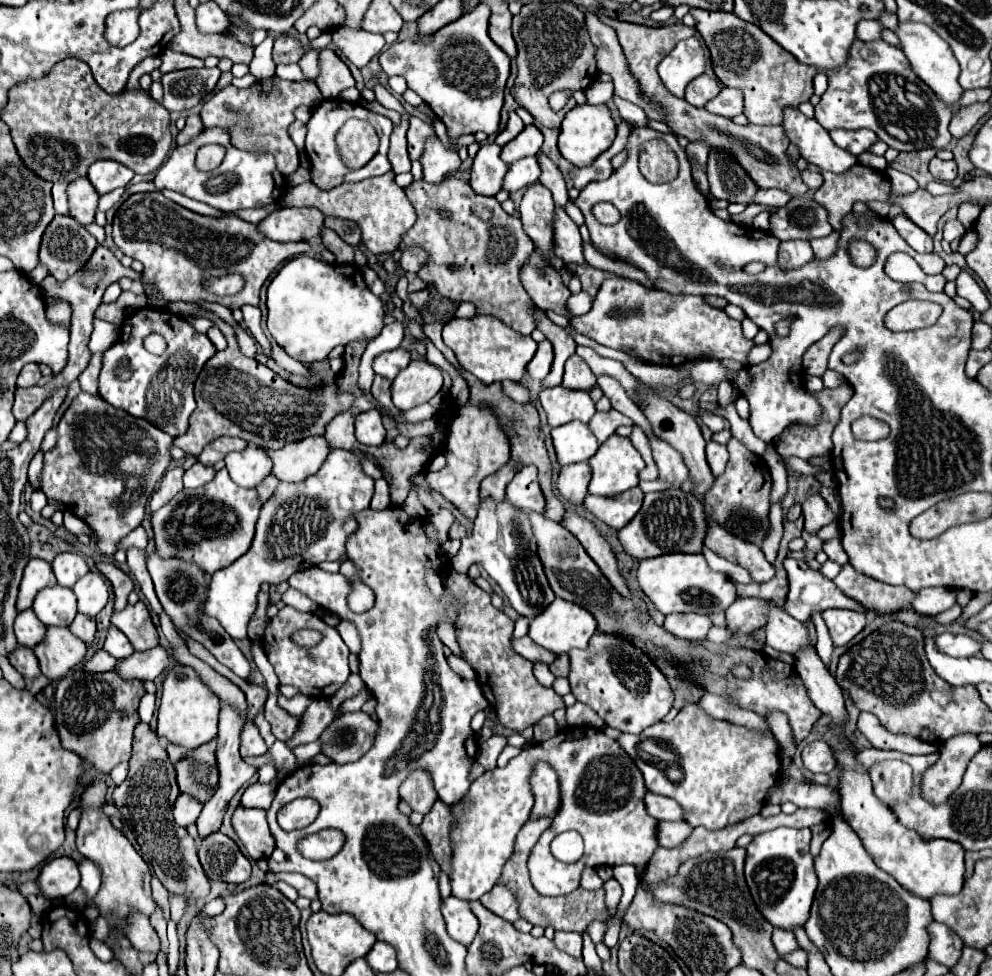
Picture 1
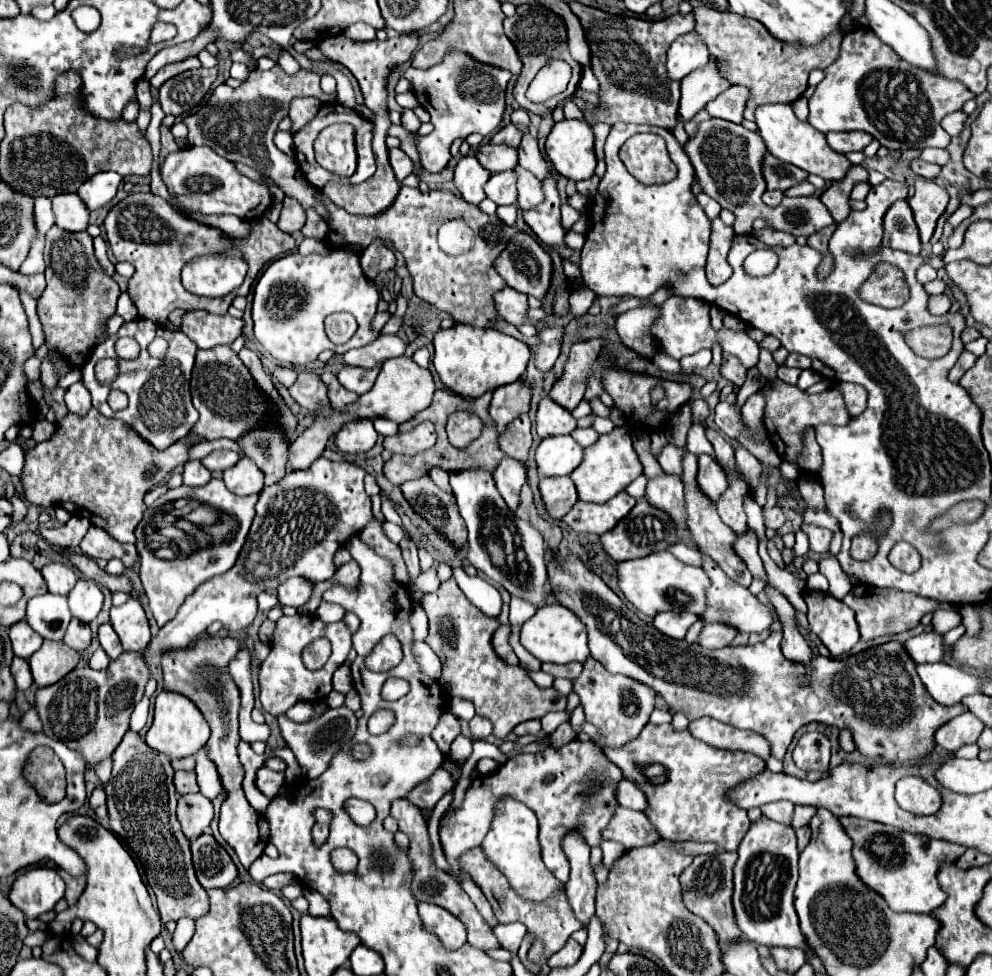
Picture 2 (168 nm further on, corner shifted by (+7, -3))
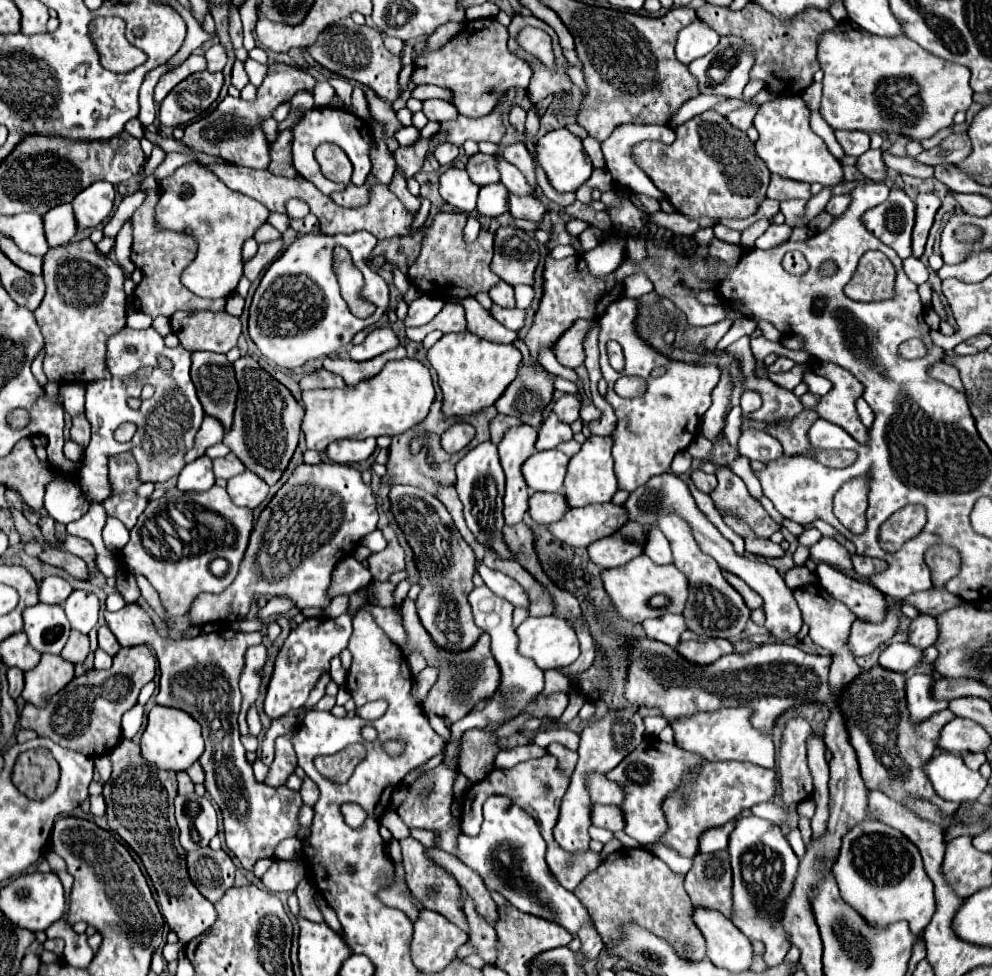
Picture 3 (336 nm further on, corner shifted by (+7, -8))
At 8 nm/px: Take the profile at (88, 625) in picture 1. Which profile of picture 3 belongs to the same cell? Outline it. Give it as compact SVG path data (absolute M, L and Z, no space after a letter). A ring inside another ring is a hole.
M71 630L71 636L69 636L69 642L65 644L65 650L61 652L61 656L65 656L65 660L77 664L77 662L83 662L89 654L89 636L87 634L81 634L77 630Z

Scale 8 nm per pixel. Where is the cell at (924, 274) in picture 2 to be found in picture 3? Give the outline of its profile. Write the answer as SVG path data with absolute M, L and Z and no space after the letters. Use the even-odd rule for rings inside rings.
M911 256L911 258L903 260L903 270L905 270L905 274L907 274L915 284L927 282L929 270L927 270L927 266L925 266L921 260L917 260L917 258Z

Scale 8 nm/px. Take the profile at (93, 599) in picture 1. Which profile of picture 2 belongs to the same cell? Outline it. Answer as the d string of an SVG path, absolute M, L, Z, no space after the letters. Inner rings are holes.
M79 579L69 593L69 609L81 623L91 623L103 607L103 593L97 583L89 579Z

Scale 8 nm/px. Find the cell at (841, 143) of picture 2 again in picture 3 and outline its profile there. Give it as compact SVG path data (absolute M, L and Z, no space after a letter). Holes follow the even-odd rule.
M835 132L835 136L849 156L861 156L869 150L869 134L865 132Z

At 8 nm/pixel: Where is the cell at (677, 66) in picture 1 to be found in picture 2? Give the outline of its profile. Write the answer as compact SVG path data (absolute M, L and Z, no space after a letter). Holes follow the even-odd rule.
M685 33L677 37L667 53L667 71L671 79L683 79L687 73L703 67L709 61L709 51L701 35Z

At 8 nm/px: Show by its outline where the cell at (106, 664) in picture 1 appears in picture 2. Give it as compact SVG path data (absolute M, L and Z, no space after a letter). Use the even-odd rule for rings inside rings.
M99 647L93 655L91 655L91 659L89 659L89 667L93 667L93 669L105 669L107 665L109 665L109 657L107 657L107 653Z

